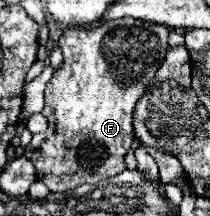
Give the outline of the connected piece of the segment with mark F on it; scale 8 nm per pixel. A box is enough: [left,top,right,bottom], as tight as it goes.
[24,18,168,192]

